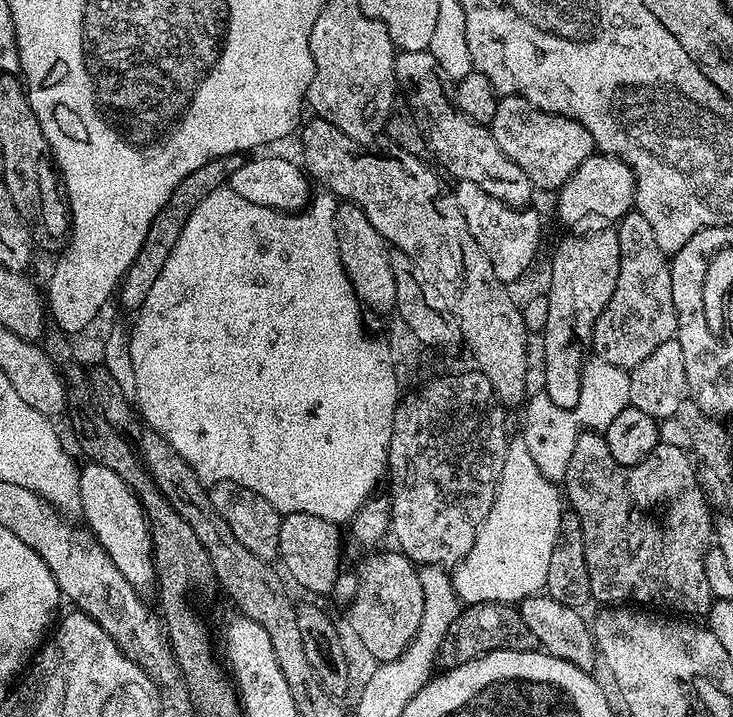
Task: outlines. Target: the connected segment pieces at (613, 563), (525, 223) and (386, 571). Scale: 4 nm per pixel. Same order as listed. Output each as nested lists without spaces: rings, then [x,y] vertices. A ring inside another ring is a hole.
[[[585,430],[574,442],[574,454],[570,454],[570,462],[566,466],[566,478],[562,481],[562,492],[570,503],[571,511],[578,514],[582,522],[582,538],[586,542],[586,566],[590,574],[590,590],[592,600],[604,606],[643,606],[648,610],[659,610],[664,614],[679,614],[684,618],[704,618],[712,609],[714,597],[710,585],[706,582],[706,566],[704,559],[714,540],[714,516],[708,513],[709,497],[696,474],[693,457],[678,446],[666,445],[663,442],[647,456],[642,463],[631,468],[614,462],[614,454],[610,454],[610,446],[606,446],[603,435],[596,430]]]
[[[459,181],[454,188],[456,201],[466,218],[466,226],[470,226],[470,234],[486,250],[486,258],[490,258],[490,266],[494,266],[494,274],[505,282],[516,280],[536,258],[540,248],[540,216],[535,207],[511,208],[498,198],[486,194],[482,186],[474,186],[474,182]]]
[[[399,551],[373,553],[358,570],[356,597],[348,608],[348,624],[360,644],[373,656],[373,661],[383,662],[398,658],[418,634],[422,622],[424,599],[422,582],[417,565]]]

